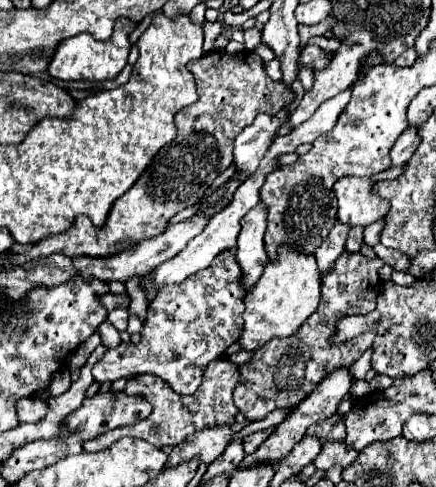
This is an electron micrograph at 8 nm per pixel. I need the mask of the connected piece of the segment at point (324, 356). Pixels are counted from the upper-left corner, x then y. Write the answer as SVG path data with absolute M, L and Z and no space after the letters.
M343 253L339 263L335 263L335 271L327 275L321 283L321 303L317 311L299 327L291 339L273 339L267 347L261 347L253 353L253 359L239 369L243 371L243 383L235 387L235 405L249 419L259 421L265 419L271 411L291 409L301 403L331 371L341 367L351 367L365 349L371 347L371 333L359 335L343 345L329 345L329 337L335 331L337 317L343 315L359 315L375 309L375 299L381 291L379 267L385 265L381 259L363 259L361 253Z

